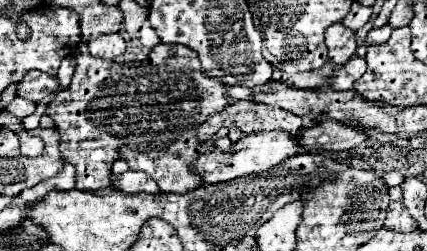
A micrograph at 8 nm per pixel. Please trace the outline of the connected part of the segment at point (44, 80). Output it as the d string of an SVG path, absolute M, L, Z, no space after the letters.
M29 71L23 81L19 83L17 87L17 95L33 101L33 103L39 103L41 99L49 97L51 93L57 93L61 89L59 85L59 79L55 75L47 75L47 73L41 73L41 71Z

